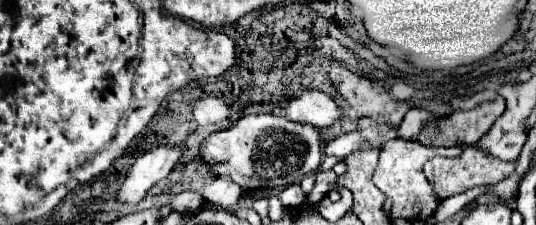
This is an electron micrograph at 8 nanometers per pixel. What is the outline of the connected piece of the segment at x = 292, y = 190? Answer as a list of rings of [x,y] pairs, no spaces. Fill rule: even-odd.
[[[290,184],[284,192],[280,192],[280,200],[282,200],[284,206],[288,206],[288,208],[296,208],[296,206],[302,206],[302,204],[304,204],[306,196],[302,194],[300,184]]]

